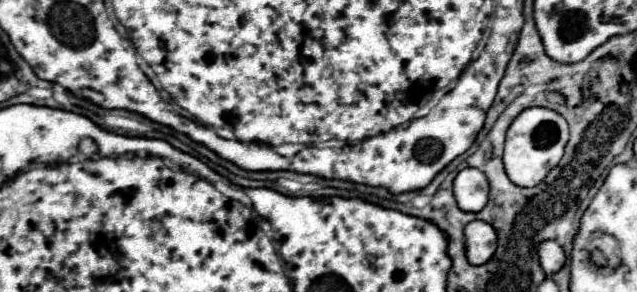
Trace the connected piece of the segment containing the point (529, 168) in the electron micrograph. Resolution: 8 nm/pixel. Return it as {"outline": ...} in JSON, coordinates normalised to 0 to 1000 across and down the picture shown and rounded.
{"outline":[[[826,370],[819,377],[797,438],[794,507],[791,507],[791,582],[810,637],[841,637],[860,589],[882,548],[885,500],[892,486],[889,411],[860,370]]]}

